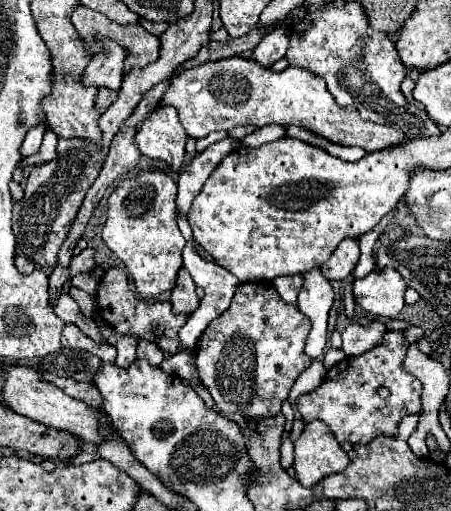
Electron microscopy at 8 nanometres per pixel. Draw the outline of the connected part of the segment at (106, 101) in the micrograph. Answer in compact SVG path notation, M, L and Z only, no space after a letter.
M102 87L100 89L100 95L98 95L98 107L104 111L106 107L110 107L116 101L116 97L118 97L118 91L112 91L108 87Z

